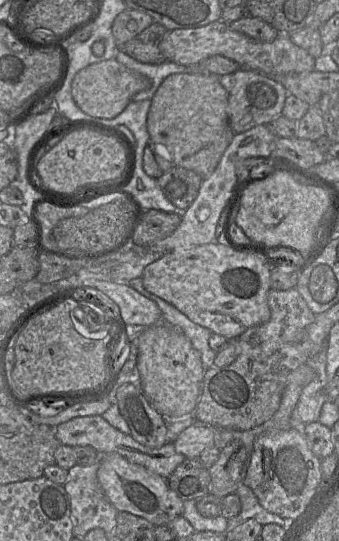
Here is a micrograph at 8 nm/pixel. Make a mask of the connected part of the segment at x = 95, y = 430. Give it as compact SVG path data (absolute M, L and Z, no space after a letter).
M101 415L76 417L56 426L56 438L61 445L71 447L91 446L99 454L118 453L128 461L141 465L148 470L168 478L186 458L176 452L173 442L168 442L160 448L151 448L137 442L130 434L124 434L111 426Z

